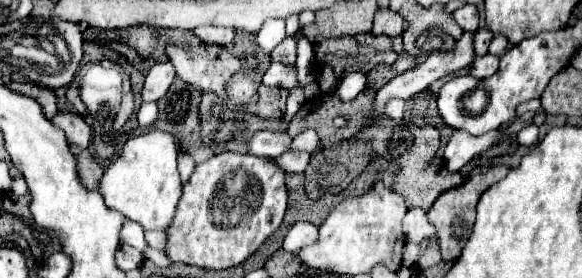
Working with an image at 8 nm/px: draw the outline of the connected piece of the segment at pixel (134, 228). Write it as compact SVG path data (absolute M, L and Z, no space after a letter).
M125 220L123 228L121 228L121 244L129 244L129 246L137 248L141 254L149 254L149 246L143 238L143 228L137 222Z

